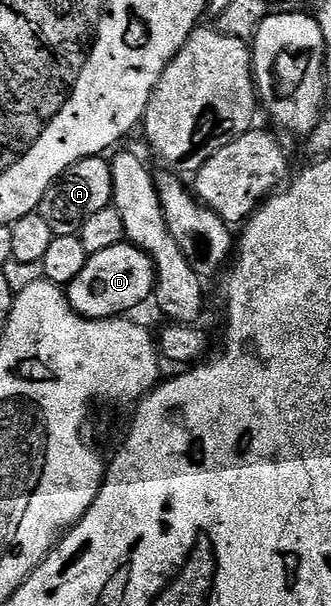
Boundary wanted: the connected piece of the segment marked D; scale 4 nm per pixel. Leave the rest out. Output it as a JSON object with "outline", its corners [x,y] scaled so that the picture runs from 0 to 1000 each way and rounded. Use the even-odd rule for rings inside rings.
{"outline":[[[396,399],[335,404],[311,417],[272,421],[263,437],[239,449],[227,464],[202,469],[208,500],[233,517],[266,526],[350,526],[387,521],[390,513],[459,495],[474,472],[474,446],[462,427],[432,411]]]}

